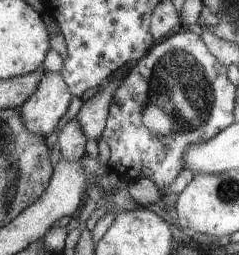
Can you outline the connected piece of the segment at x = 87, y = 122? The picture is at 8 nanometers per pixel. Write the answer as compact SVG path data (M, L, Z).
M131 62L128 68L124 66L123 69L120 69L118 75L100 86L100 90L92 99L83 103L76 118L89 140L97 141L102 136L102 133L105 132L105 126L107 125L109 112L113 106L117 90L121 87L123 78L129 73L133 65L134 62Z

